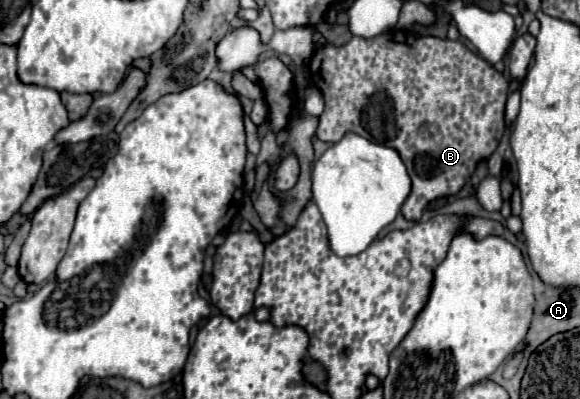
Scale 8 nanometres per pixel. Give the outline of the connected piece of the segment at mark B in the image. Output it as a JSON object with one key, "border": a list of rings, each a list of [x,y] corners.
{"border":[[[389,31],[385,35],[377,35],[377,37],[371,37],[371,39],[365,39],[365,37],[351,37],[345,45],[341,47],[335,47],[335,45],[325,45],[321,49],[317,49],[311,57],[311,77],[313,77],[313,83],[317,85],[317,89],[321,91],[323,99],[325,99],[325,111],[321,113],[319,117],[319,129],[317,129],[317,137],[321,141],[329,141],[329,143],[337,143],[345,133],[353,131],[373,143],[381,143],[381,145],[389,145],[393,149],[399,151],[405,167],[407,167],[407,173],[413,181],[413,189],[411,189],[411,195],[407,197],[407,201],[403,203],[401,207],[401,213],[405,219],[411,219],[411,221],[417,221],[423,213],[423,209],[427,207],[427,203],[431,203],[433,199],[439,199],[439,197],[451,197],[451,195],[457,195],[467,179],[475,173],[477,165],[483,161],[483,159],[489,159],[493,155],[493,151],[497,149],[499,145],[499,129],[501,129],[501,137],[503,137],[503,131],[505,131],[505,123],[503,123],[503,111],[505,111],[505,101],[507,101],[507,93],[509,93],[509,81],[503,77],[503,73],[499,73],[489,61],[485,61],[483,57],[475,55],[473,51],[469,51],[461,41],[451,41],[451,39],[441,39],[441,37],[411,37],[411,45],[407,43],[405,39],[405,33],[397,33],[397,31]]]}

